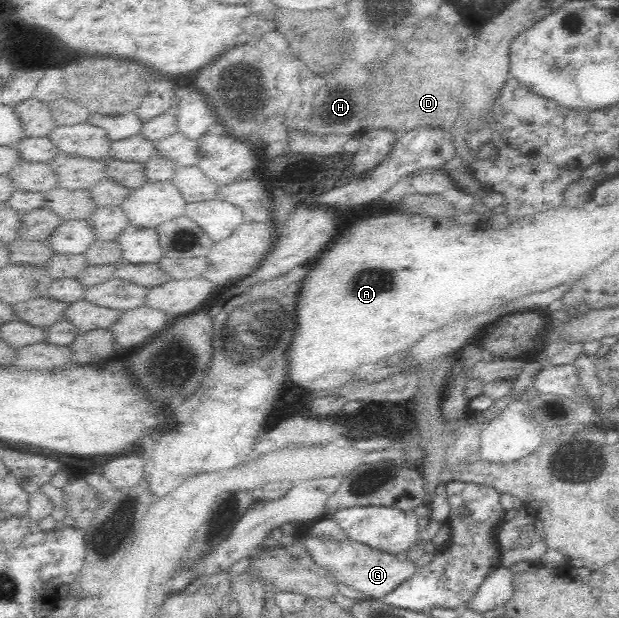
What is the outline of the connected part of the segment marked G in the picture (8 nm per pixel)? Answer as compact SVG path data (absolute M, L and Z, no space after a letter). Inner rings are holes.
M310 537L304 539L310 557L320 567L324 568L336 582L356 590L371 600L384 600L394 589L412 577L417 567L414 562L403 556L392 555L352 540L336 542L324 538Z

